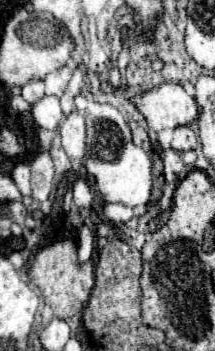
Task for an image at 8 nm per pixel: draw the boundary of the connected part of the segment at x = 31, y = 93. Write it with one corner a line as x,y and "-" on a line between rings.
33,80
33,82
25,84
21,96
23,96
29,104
35,104
37,100
41,100
41,98
45,96
45,92
43,92
43,82
41,82
41,80

